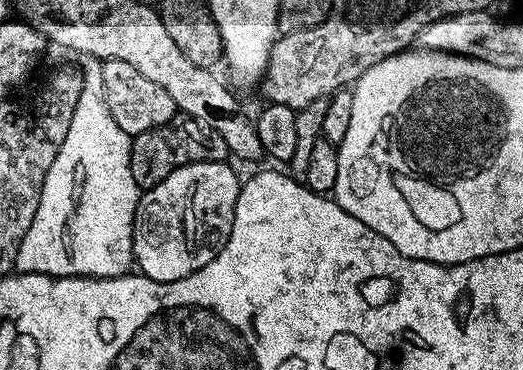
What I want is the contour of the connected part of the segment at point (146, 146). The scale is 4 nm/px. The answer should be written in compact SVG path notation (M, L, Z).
M176 114L164 126L156 126L152 130L144 130L130 141L130 165L132 178L136 178L139 190L155 188L172 170L180 166L188 166L196 162L225 161L228 153L224 138L216 134L214 128L209 128L202 120L197 120L185 114Z

